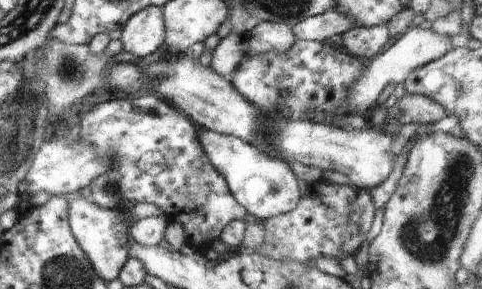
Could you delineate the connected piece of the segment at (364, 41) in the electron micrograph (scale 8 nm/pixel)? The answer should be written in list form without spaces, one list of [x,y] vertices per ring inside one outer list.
[[[386,24],[365,27],[355,26],[341,35],[340,43],[349,54],[370,61],[391,44]]]

